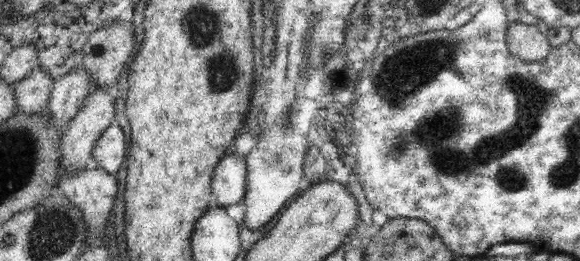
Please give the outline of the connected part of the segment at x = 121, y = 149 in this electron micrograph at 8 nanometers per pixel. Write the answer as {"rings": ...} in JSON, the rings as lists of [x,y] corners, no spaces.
{"rings":[[[113,122],[96,141],[93,163],[98,164],[108,174],[116,174],[122,168],[127,155],[126,136],[122,127]]]}

